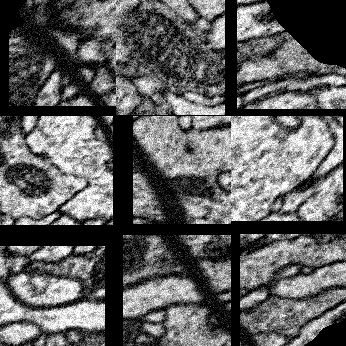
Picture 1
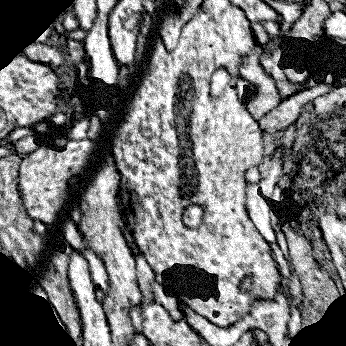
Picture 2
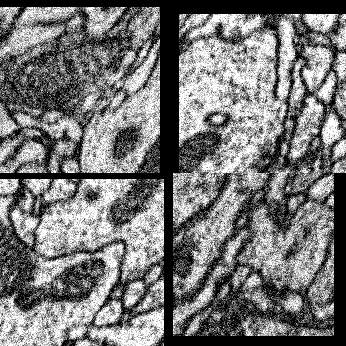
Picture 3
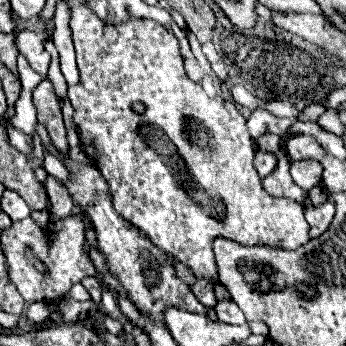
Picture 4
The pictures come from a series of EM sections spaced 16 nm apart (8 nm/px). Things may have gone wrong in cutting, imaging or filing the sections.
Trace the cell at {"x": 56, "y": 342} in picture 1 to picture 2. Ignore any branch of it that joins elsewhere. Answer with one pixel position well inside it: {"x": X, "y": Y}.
{"x": 76, "y": 52}

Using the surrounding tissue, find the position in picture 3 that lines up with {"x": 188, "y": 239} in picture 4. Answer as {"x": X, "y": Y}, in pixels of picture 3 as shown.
{"x": 148, "y": 241}

